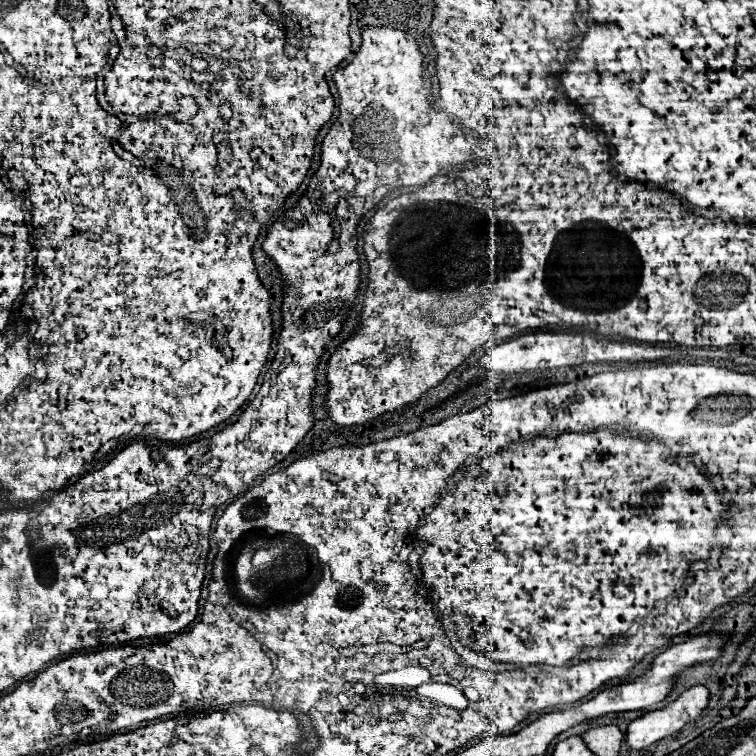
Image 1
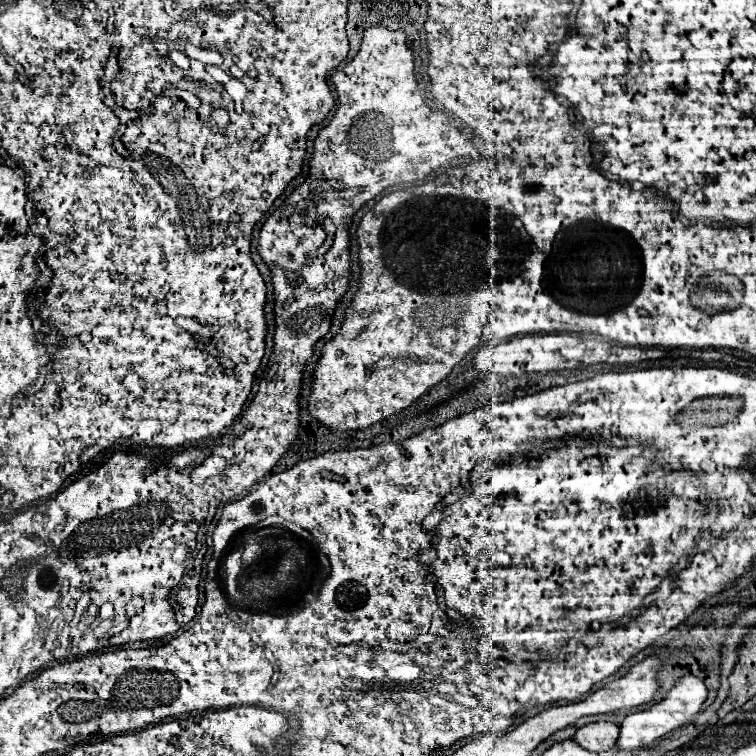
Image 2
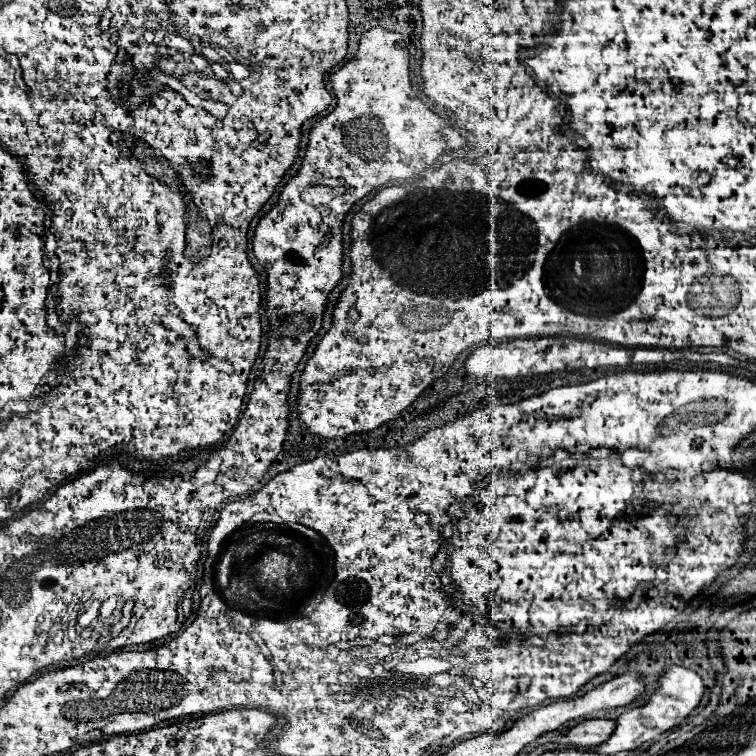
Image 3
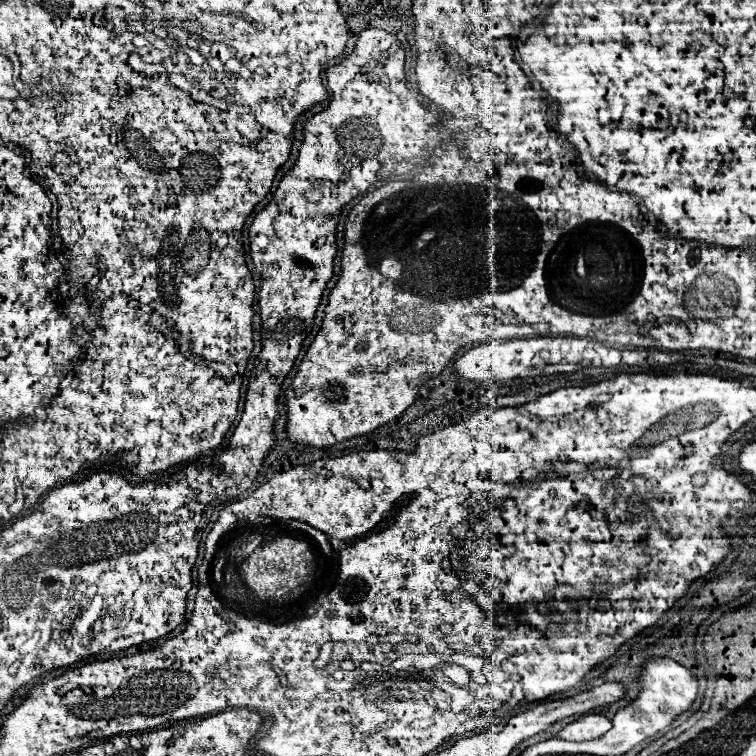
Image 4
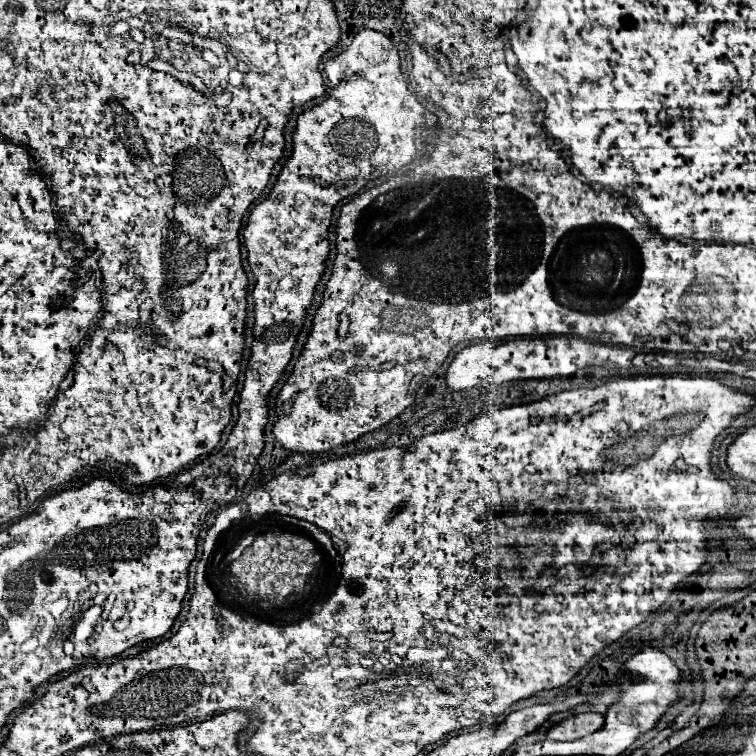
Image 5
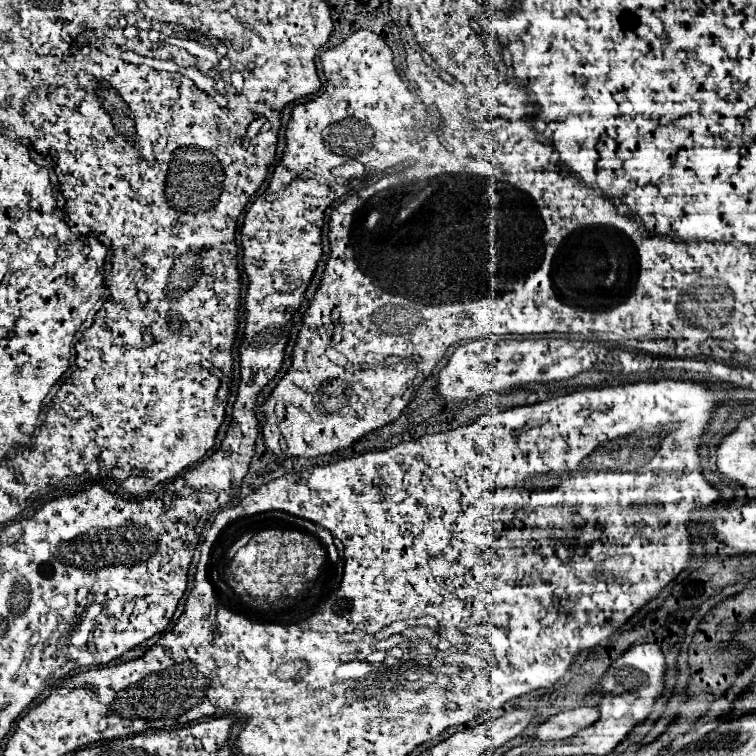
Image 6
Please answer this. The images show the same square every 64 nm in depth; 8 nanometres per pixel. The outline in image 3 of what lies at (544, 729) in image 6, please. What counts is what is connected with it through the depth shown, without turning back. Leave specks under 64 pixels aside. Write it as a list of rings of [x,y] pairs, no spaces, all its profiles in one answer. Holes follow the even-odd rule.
[[[584,720],[566,734],[566,742],[580,746],[584,750],[592,750],[608,740],[616,728],[614,720]]]

